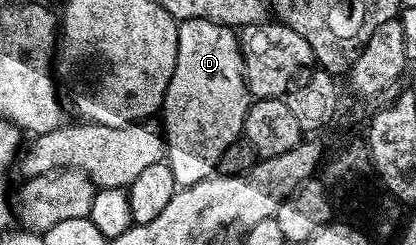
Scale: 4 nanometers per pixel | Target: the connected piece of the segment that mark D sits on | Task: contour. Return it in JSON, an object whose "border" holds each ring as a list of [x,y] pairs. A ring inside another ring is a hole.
{"border":[[[206,20],[180,21],[175,74],[163,105],[165,154],[178,186],[189,188],[217,172],[223,150],[242,139],[250,103],[238,33]]]}

